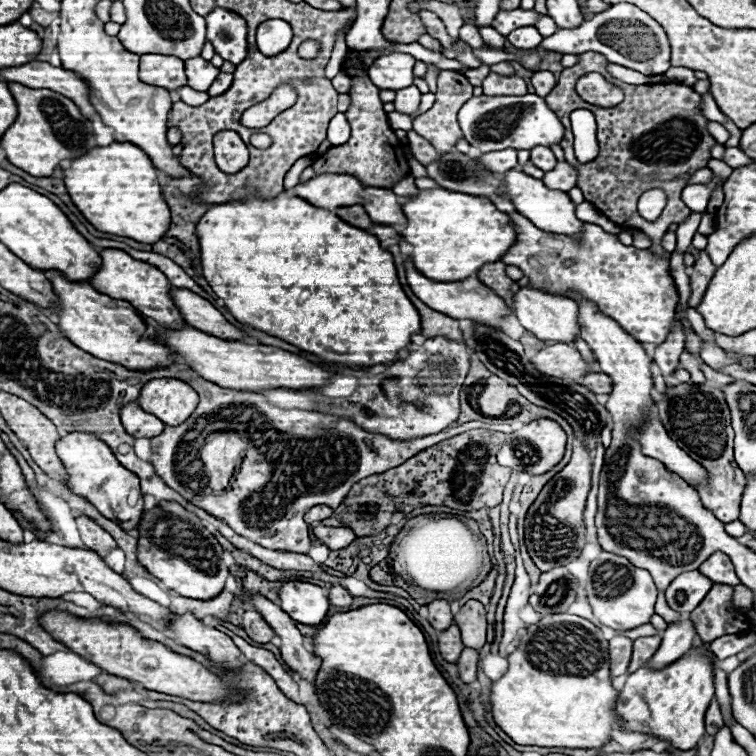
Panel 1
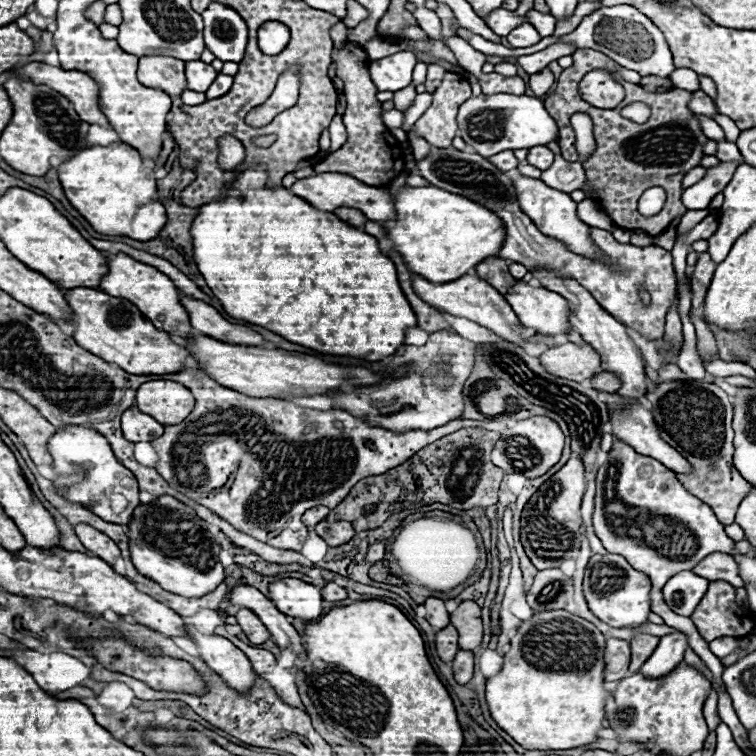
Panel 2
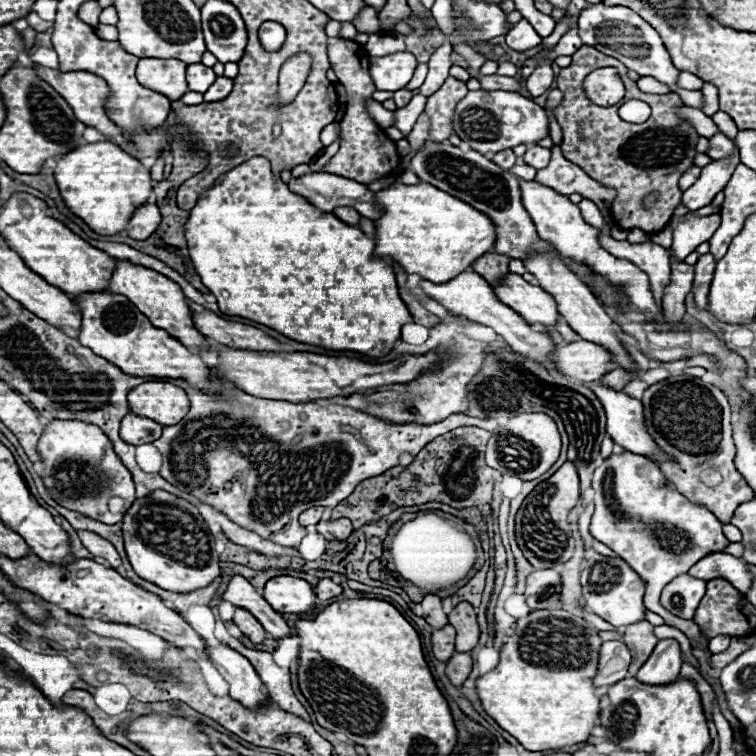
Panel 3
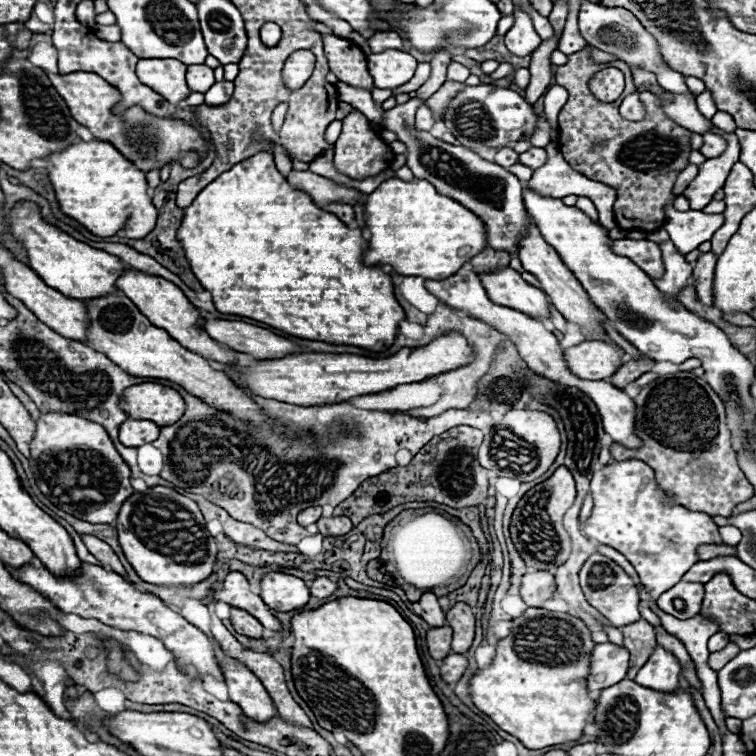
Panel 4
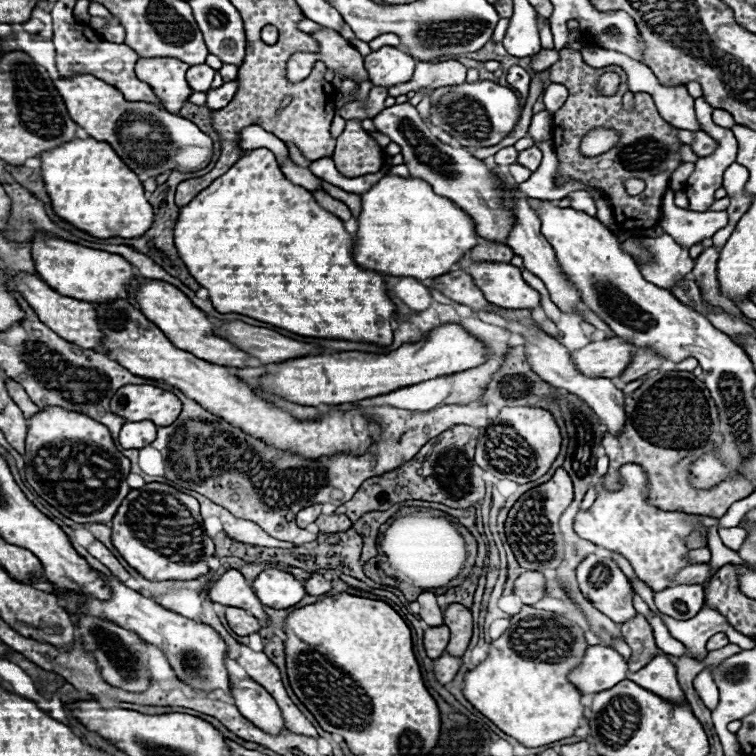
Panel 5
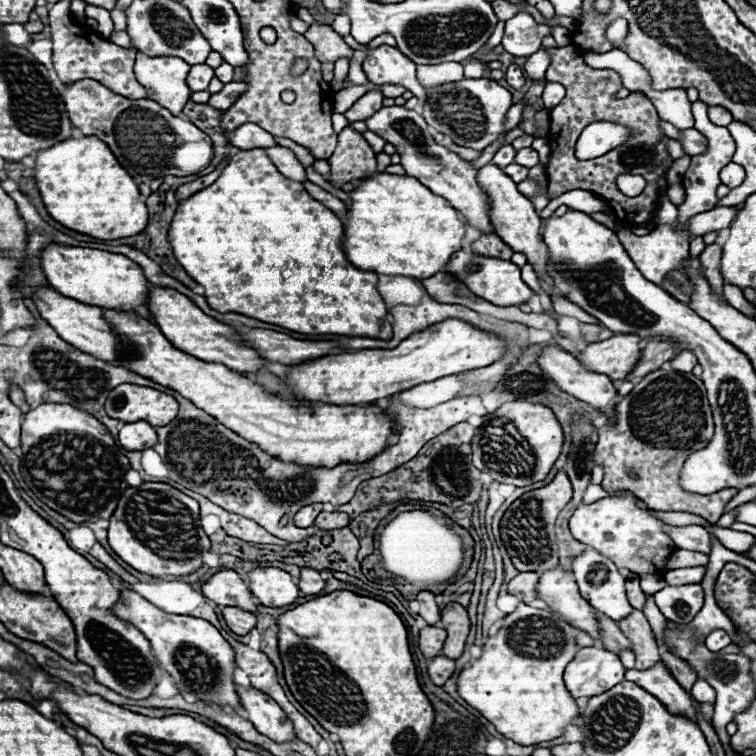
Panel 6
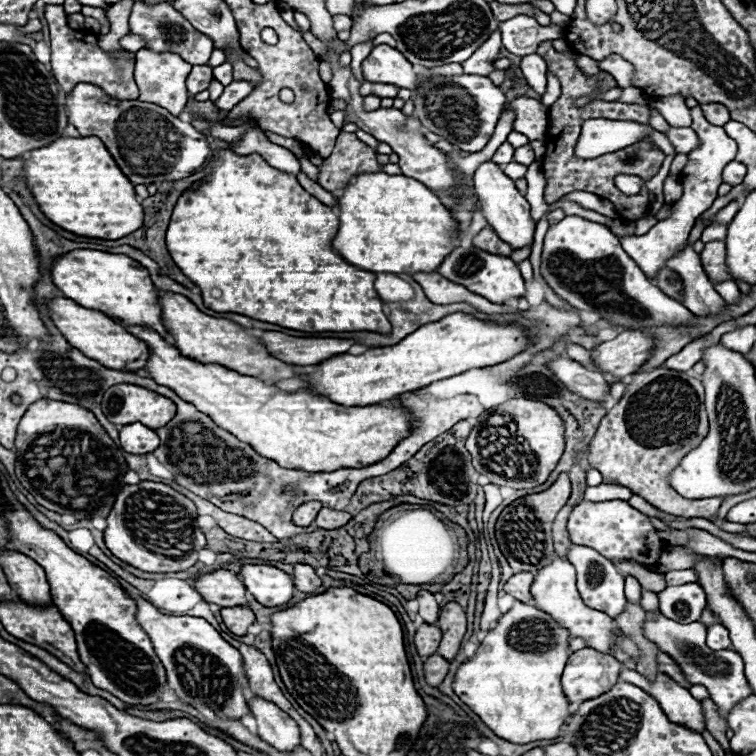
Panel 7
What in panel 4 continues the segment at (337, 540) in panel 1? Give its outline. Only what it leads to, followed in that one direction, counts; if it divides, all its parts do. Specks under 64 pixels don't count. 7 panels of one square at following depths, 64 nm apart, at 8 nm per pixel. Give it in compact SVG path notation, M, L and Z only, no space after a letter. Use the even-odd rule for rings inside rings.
M332 516L332 518L320 518L316 522L322 536L340 536L350 532L354 526L346 516Z

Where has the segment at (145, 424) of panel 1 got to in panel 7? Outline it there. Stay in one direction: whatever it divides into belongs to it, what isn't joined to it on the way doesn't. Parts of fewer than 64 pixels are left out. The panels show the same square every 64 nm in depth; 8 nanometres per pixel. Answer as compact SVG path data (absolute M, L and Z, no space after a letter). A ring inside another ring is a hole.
M140 422L124 426L120 430L120 442L128 454L148 454L148 452L154 452L160 444L156 432L146 428Z

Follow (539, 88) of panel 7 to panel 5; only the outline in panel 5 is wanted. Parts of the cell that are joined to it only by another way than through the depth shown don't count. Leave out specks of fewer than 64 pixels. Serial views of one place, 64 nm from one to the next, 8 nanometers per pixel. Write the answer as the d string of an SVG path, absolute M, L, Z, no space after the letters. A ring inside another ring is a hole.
M542 50L540 54L536 54L536 56L532 58L530 68L532 68L532 72L544 72L544 70L550 68L556 60L558 60L558 52L556 52L556 50Z

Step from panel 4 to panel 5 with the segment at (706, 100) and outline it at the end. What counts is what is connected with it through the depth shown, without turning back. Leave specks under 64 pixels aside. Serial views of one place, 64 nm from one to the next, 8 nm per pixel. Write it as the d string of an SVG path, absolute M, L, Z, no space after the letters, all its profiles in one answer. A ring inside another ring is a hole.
M696 98L696 116L698 116L698 124L702 124L702 130L704 132L710 132L710 136L714 136L714 140L718 140L718 148L714 150L712 156L704 156L704 158L698 158L694 162L694 172L690 174L690 178L686 180L686 192L688 192L688 210L692 212L702 212L702 210L708 210L712 206L712 202L716 200L714 198L714 192L722 186L722 174L724 170L734 162L736 158L736 152L738 152L738 144L736 144L736 138L732 134L732 130L728 128L722 128L722 126L716 126L712 122L712 106L704 100L704 98Z

